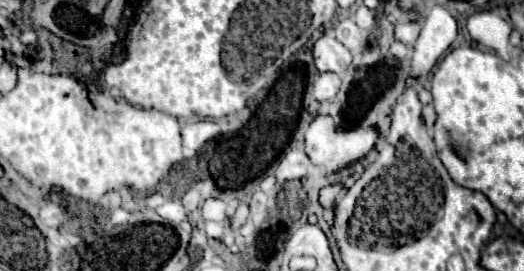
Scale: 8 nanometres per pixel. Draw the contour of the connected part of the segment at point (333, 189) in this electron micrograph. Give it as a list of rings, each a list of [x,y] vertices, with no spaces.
[[[338,181],[338,183],[332,183],[332,185],[326,185],[322,191],[320,191],[320,205],[324,209],[332,207],[340,197],[342,197],[342,189],[344,189],[344,183]]]

